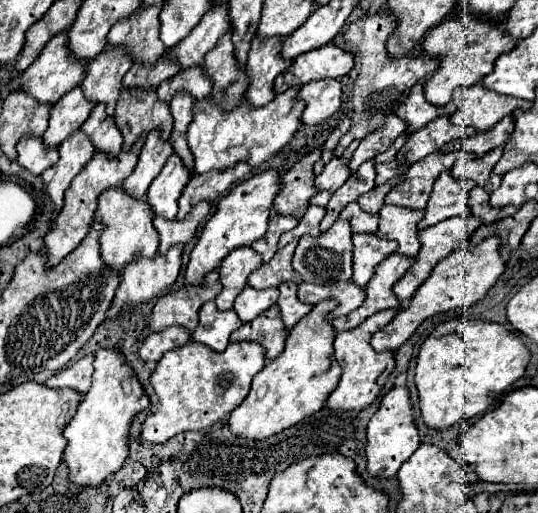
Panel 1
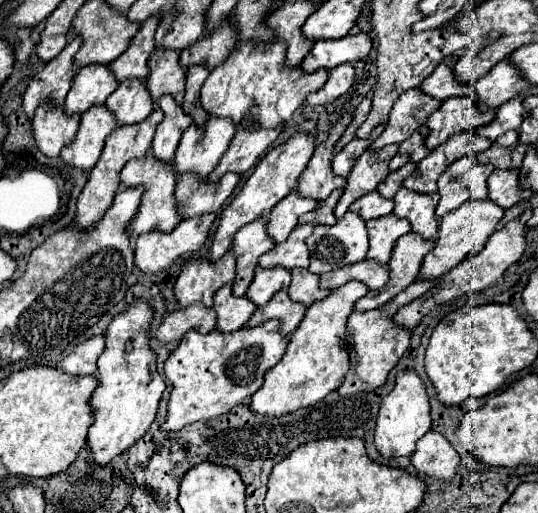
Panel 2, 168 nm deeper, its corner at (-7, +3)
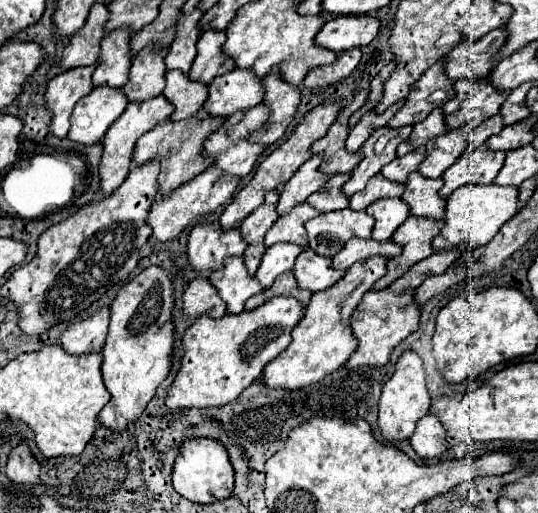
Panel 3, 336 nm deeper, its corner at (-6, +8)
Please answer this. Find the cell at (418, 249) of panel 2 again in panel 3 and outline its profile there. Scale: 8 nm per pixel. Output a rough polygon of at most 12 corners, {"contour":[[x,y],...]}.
{"contour":[[407,216],[393,234],[403,244],[387,274],[373,286],[387,288],[413,264],[433,254],[431,240],[443,220]]}

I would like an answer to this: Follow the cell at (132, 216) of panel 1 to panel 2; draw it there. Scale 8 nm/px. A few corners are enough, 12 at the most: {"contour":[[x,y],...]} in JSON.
{"contour":[[130,161],[120,187],[144,187],[130,237],[168,233],[180,221],[172,165]]}

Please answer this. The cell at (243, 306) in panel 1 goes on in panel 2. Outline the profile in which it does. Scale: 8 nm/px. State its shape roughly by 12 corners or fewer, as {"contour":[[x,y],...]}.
{"contour":[[256,269],[246,297],[264,307],[290,285],[290,271]]}

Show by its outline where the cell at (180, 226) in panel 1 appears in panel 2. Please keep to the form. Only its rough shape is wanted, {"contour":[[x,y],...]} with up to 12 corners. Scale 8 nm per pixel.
{"contour":[[180,175],[176,209],[180,219],[218,213],[240,175],[218,183]]}

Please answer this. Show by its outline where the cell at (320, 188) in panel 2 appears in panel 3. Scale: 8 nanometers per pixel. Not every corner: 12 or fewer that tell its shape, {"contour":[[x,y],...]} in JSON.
{"contour":[[361,90],[311,148],[327,174],[351,172],[361,152],[347,152],[349,118],[369,96]]}

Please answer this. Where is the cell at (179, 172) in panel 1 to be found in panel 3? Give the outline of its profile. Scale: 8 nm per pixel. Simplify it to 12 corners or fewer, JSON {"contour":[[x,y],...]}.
{"contour":[[233,68],[209,84],[205,110],[227,118],[263,100],[263,82]]}

